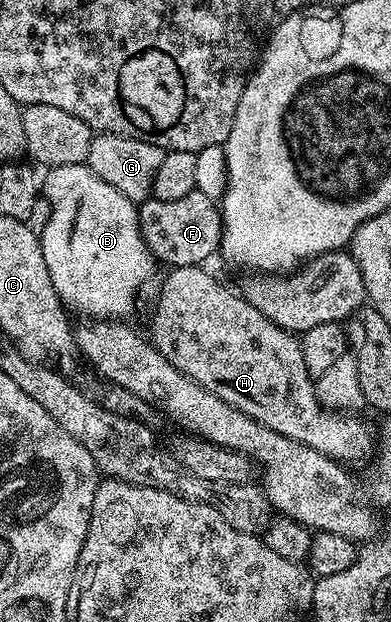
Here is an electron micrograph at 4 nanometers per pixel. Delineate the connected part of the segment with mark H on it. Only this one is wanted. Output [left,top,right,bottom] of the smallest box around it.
[147,265,373,464]

